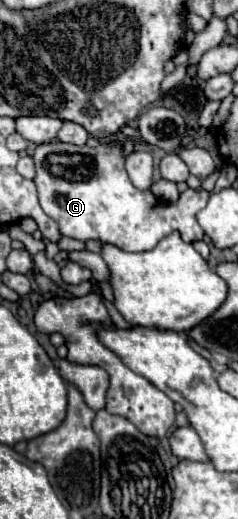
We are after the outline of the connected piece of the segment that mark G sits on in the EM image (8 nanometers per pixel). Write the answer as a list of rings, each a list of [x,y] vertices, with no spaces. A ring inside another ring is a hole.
[[[52,140],[46,144],[38,144],[32,158],[36,166],[34,184],[38,188],[40,206],[50,218],[56,220],[64,236],[82,242],[108,242],[126,252],[152,250],[158,240],[162,240],[170,232],[180,232],[182,240],[190,244],[202,240],[204,236],[200,224],[196,222],[196,212],[206,206],[210,194],[202,188],[188,188],[180,194],[180,200],[176,204],[164,204],[152,192],[136,190],[124,168],[126,154],[122,146],[100,142],[96,148],[90,148]],[[52,154],[70,154],[76,156],[78,162],[72,166],[56,166],[58,174],[52,174]]]

